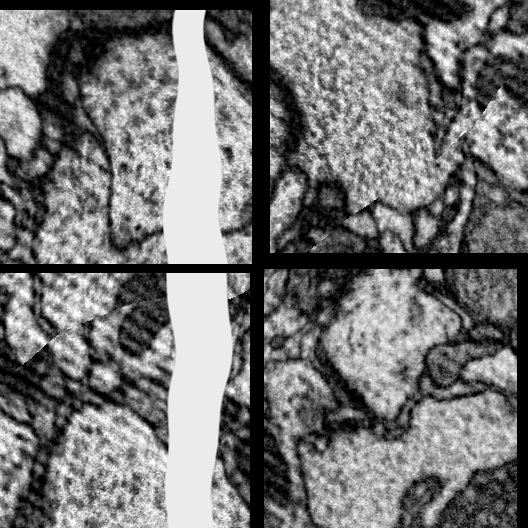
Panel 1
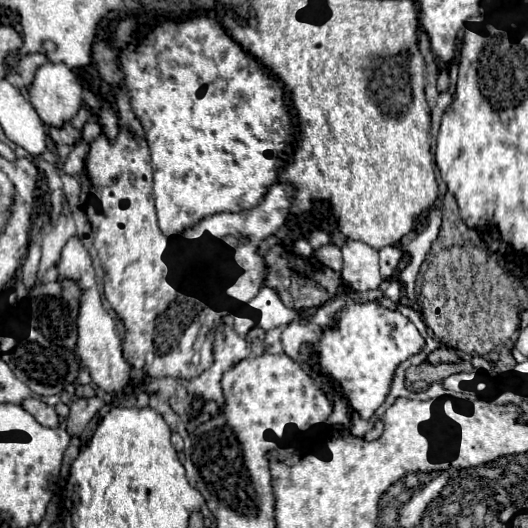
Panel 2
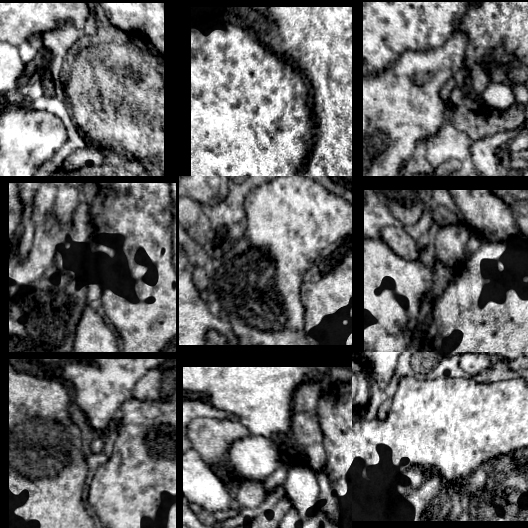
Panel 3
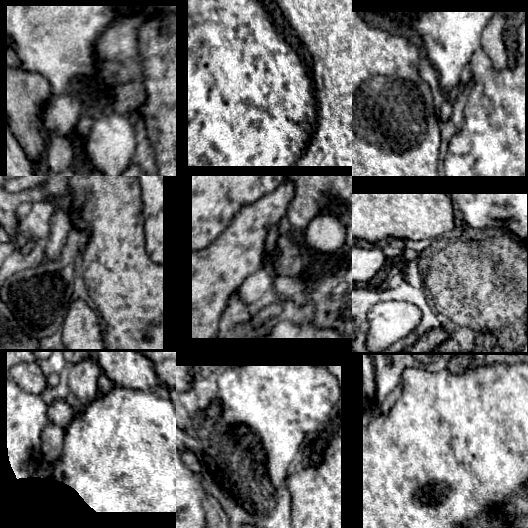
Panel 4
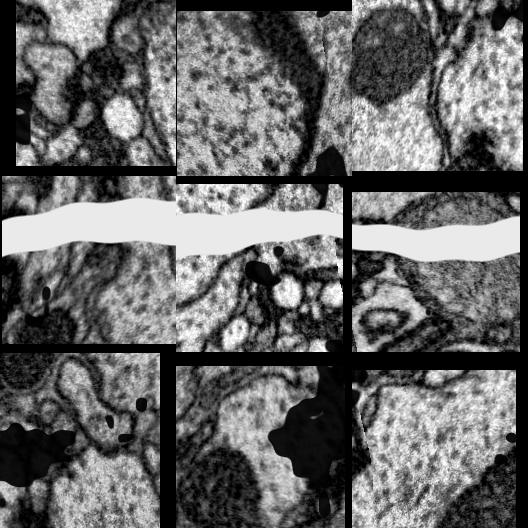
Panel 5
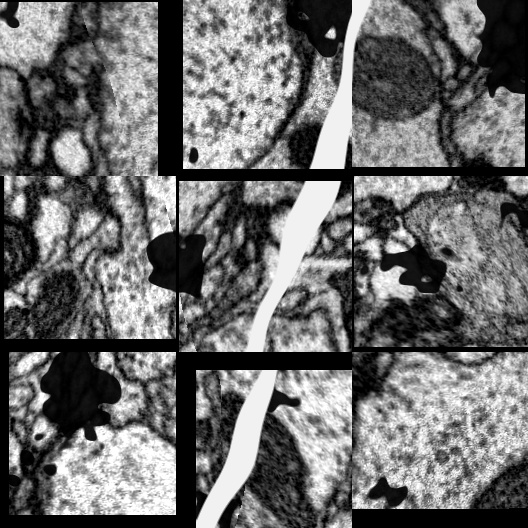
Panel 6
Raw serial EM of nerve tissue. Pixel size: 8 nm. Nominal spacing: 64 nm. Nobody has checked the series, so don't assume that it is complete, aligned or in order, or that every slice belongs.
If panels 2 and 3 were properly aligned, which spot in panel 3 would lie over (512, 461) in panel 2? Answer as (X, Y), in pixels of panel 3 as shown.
(494, 465)

